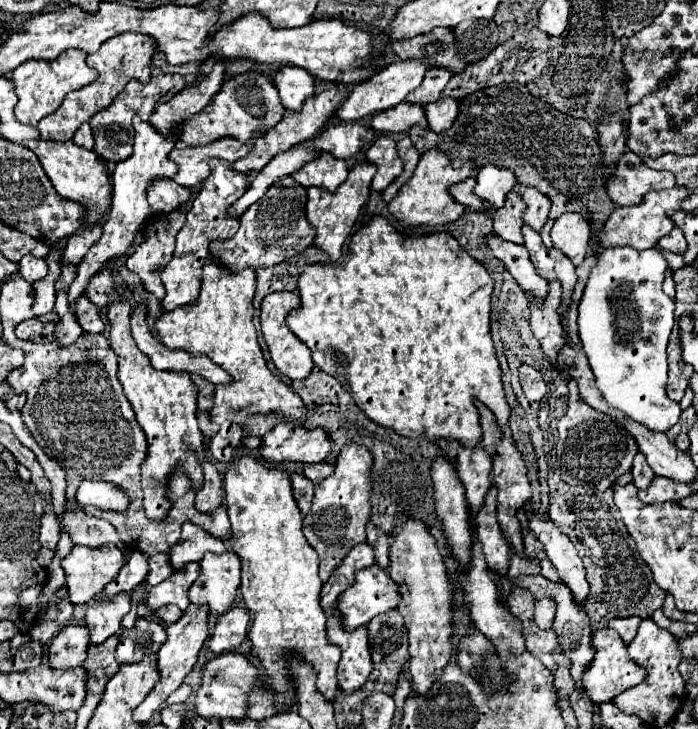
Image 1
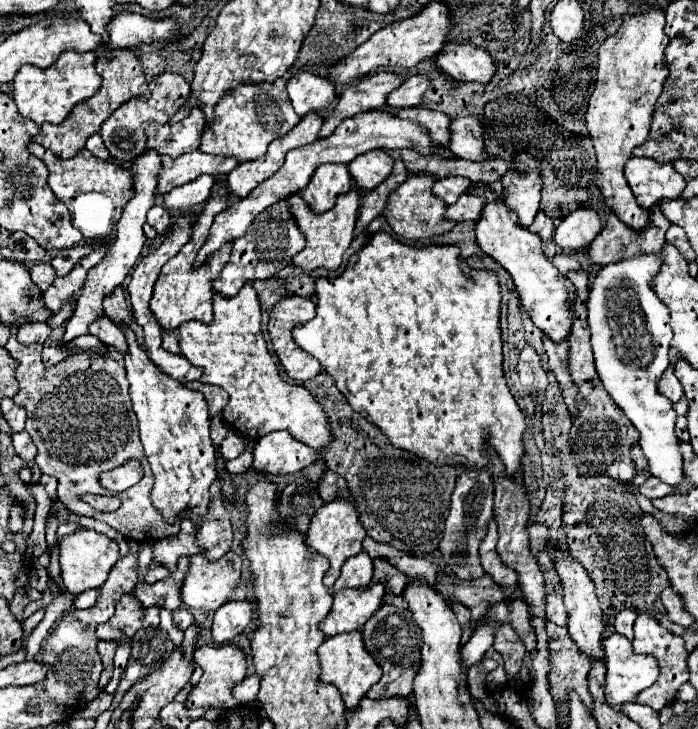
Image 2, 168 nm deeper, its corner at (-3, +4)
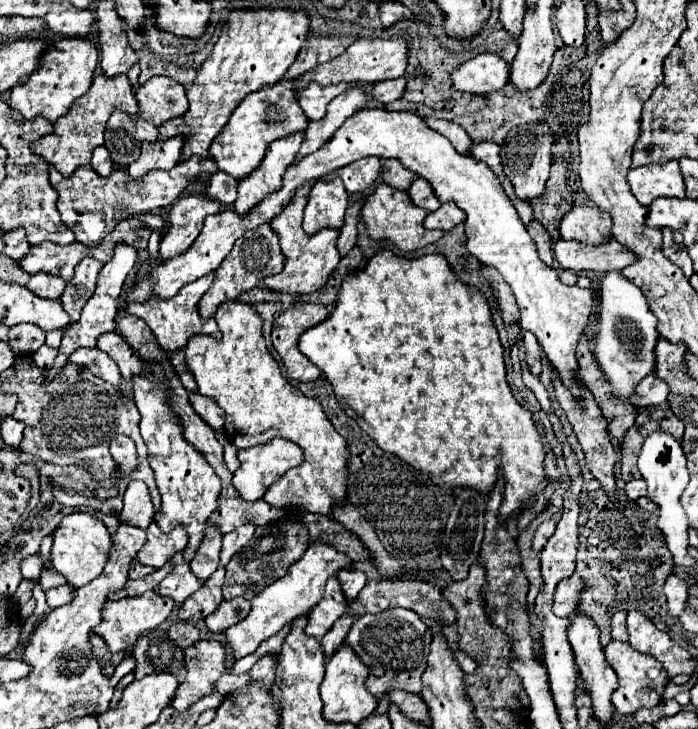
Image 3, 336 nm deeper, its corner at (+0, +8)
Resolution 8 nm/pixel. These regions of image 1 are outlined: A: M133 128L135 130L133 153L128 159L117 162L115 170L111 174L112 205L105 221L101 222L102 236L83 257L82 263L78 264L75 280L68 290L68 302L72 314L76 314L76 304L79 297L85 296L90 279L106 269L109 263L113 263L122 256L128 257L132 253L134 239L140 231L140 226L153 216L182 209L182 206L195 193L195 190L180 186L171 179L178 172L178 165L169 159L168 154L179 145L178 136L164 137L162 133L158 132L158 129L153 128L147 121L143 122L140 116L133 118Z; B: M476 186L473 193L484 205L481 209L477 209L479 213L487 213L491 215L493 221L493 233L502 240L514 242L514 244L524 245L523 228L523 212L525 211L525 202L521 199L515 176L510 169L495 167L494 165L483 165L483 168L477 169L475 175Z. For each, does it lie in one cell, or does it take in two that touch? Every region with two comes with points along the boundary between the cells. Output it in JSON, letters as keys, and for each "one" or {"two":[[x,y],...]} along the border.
{"A":{"two":[[170,177],[157,177],[147,189],[146,198],[154,215]]},"B":{"two":[[515,187],[504,197],[502,206],[490,214]]}}

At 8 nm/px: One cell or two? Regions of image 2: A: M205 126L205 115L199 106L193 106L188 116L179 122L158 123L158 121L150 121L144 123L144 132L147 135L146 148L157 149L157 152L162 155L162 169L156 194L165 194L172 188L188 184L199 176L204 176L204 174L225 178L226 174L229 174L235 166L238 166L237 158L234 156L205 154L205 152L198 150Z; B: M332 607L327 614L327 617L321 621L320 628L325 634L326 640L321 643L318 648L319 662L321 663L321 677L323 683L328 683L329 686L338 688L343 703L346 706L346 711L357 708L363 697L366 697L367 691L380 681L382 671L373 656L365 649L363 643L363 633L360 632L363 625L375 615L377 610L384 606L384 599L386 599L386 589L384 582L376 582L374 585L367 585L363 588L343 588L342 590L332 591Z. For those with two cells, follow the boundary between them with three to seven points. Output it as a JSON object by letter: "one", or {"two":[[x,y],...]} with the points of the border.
{"A":{"two":[[197,149],[186,151],[174,157],[167,154],[162,155]]},"B":{"two":[[359,629],[342,633],[326,637]]}}

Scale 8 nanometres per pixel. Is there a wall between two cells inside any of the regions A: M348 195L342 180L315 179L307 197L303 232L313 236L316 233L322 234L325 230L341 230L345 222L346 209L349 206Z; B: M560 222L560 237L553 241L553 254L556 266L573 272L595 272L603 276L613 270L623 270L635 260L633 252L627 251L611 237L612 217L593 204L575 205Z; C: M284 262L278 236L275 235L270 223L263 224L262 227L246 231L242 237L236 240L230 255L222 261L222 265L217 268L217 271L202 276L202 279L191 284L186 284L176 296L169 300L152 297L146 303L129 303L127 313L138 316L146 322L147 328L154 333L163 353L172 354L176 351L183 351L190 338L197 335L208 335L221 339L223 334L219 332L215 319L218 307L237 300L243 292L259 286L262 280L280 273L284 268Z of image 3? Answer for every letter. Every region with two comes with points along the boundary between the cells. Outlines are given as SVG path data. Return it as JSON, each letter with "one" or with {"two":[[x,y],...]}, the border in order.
{"A":"one","B":{"two":[[561,239],[574,240],[591,245],[600,244],[607,239],[611,239]]},"C":{"two":[[215,272],[211,284],[197,301],[197,313],[200,316],[203,318],[214,317]]}}

